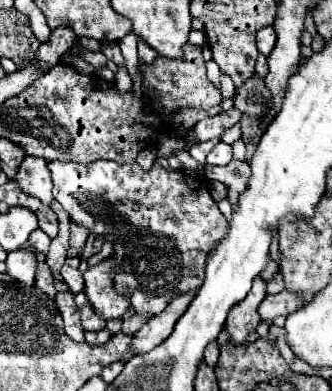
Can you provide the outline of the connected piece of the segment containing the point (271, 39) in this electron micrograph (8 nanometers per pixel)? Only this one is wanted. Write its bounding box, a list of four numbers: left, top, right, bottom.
[256,26,276,56]

